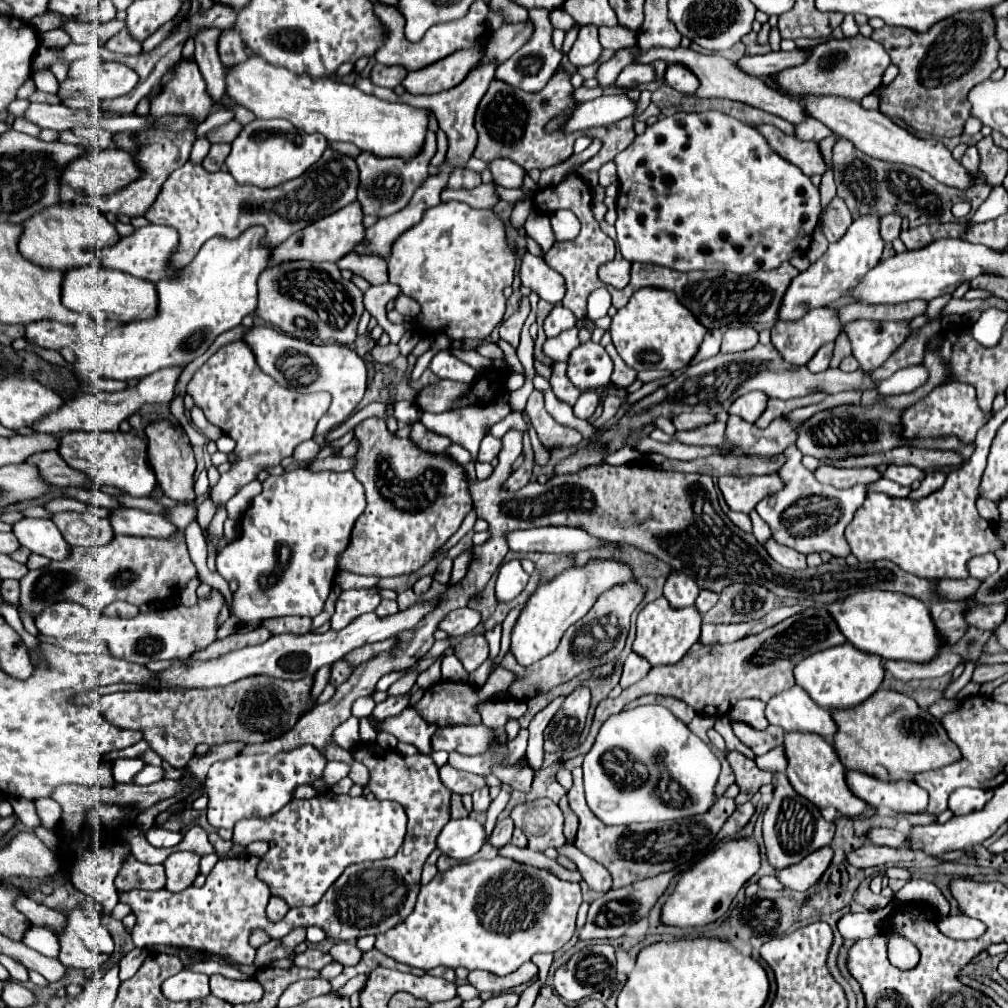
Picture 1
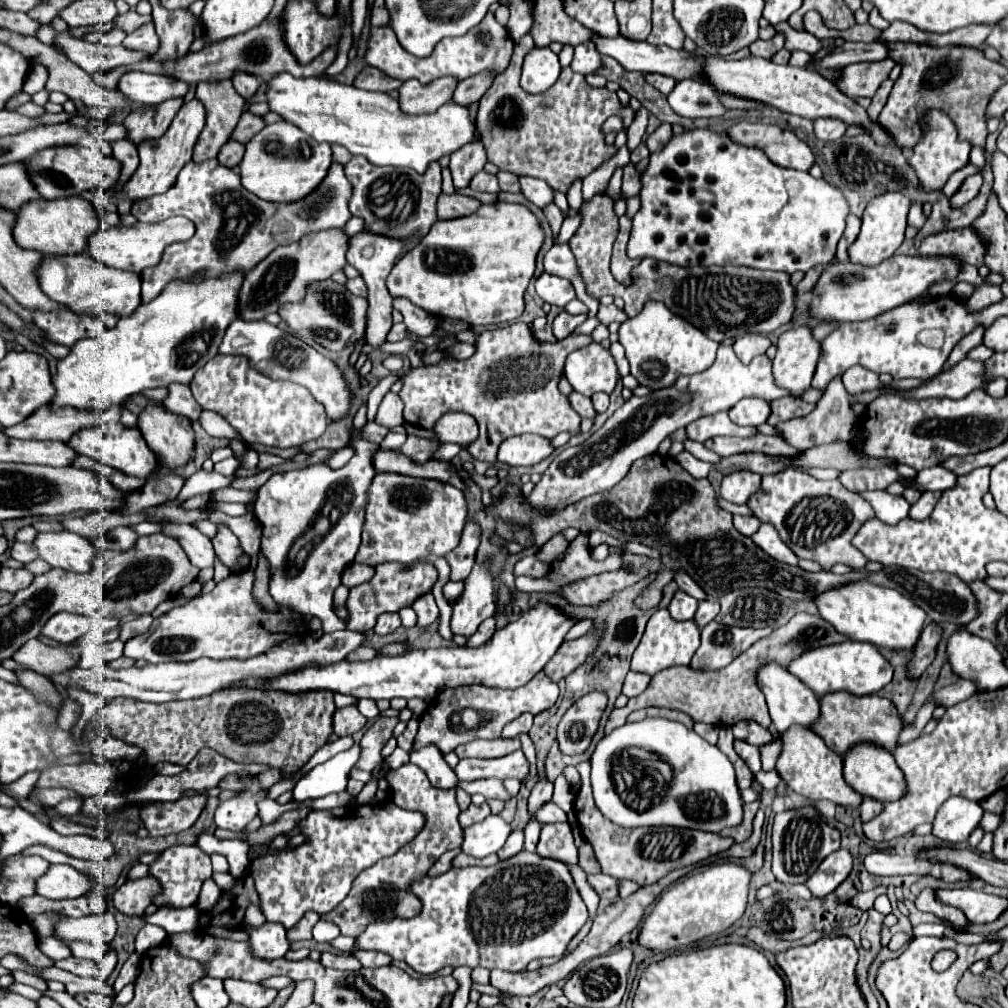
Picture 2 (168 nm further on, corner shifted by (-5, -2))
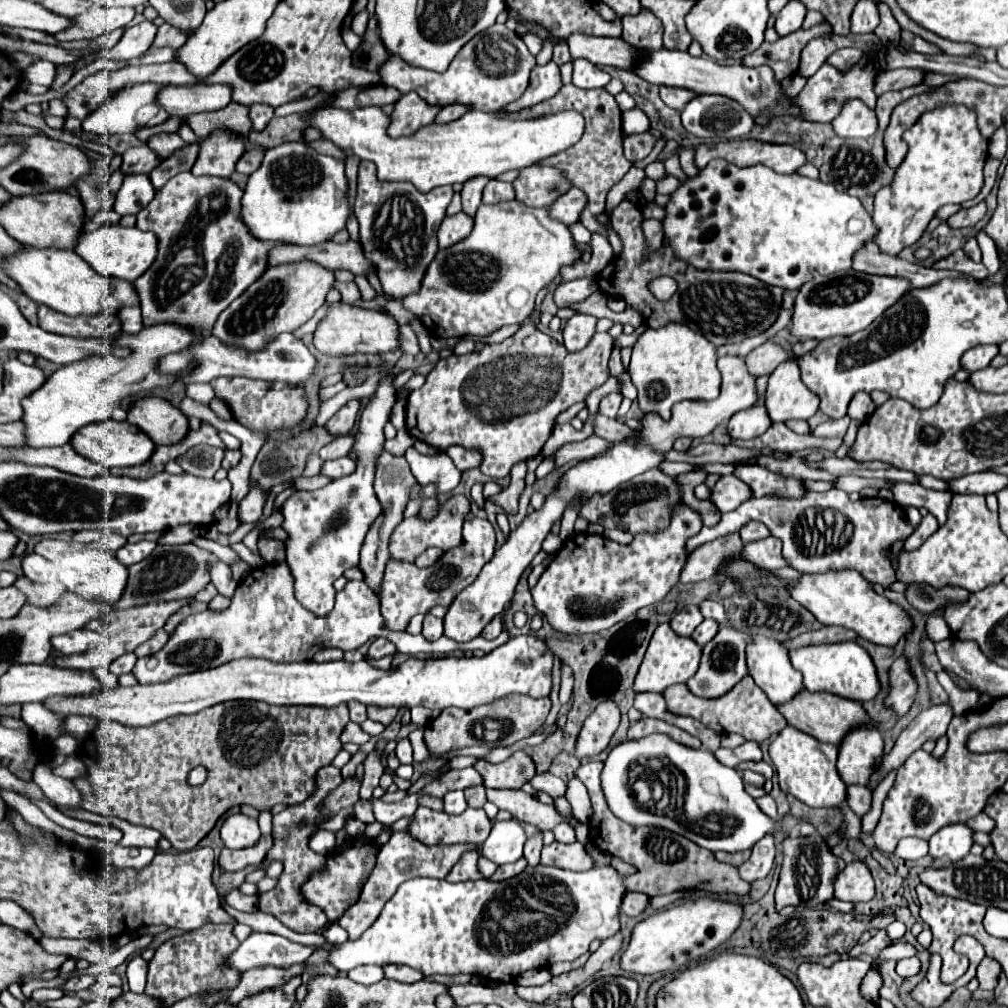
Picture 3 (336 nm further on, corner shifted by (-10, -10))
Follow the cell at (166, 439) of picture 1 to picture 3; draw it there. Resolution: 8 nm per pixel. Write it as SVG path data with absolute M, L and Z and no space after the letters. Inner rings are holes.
M139 399L127 413L127 421L143 429L155 445L177 445L189 433L189 419L165 399Z

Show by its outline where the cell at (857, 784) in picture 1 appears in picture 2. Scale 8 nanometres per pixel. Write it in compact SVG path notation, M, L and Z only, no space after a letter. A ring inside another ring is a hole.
M876 743L852 745L848 749L848 753L842 755L842 759L844 759L844 779L860 795L868 795L878 801L896 801L906 791L902 771L898 769L892 753L886 751L884 747L880 747Z

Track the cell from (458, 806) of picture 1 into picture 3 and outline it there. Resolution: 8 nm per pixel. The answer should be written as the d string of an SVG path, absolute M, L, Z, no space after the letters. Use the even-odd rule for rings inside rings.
M483 785L467 789L465 797L467 797L467 805L469 807L483 807L487 803L487 799L485 799L485 787Z

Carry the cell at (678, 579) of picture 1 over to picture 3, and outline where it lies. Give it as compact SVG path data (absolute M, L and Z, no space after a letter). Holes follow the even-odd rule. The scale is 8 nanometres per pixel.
M687 605L671 619L671 629L675 633L683 635L683 637L689 637L701 621L703 621L703 615L701 615L699 607L697 605Z

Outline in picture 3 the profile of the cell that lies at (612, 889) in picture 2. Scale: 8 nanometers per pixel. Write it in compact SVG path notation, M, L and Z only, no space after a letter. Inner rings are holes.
M627 891L623 897L623 905L621 905L621 913L627 913L631 917L639 915L641 911L645 911L647 907L647 895L645 893L637 893L637 891Z

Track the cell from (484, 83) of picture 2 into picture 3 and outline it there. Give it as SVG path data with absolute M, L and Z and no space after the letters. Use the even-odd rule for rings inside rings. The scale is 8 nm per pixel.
M447 105L447 107L443 107L441 111L439 111L439 115L437 115L437 123L447 123L447 121L455 121L455 119L459 119L459 117L463 117L465 113L467 113L469 109L463 109L461 105Z

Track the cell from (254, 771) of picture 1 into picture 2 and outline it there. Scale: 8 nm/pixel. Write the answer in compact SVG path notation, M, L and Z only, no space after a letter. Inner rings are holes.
M242 791L234 799L222 801L216 809L216 827L230 829L230 831L244 831L246 825L258 815L256 803L264 799L266 791Z

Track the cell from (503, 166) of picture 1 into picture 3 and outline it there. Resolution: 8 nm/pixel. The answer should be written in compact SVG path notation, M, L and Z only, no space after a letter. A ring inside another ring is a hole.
M573 187L567 193L563 193L563 197L555 199L551 203L549 213L551 213L551 217L559 219L561 223L569 225L573 221L579 221L579 215L581 215L583 207L585 207L585 195L583 195L581 189Z

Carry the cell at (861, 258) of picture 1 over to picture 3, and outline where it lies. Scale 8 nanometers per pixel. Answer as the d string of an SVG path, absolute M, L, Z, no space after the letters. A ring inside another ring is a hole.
M943 105L923 113L919 121L903 133L903 139L909 145L909 153L897 167L893 183L875 195L873 211L877 227L873 243L881 253L893 257L919 241L941 205L963 203L979 193L987 159L987 141L979 133L975 113L963 105Z

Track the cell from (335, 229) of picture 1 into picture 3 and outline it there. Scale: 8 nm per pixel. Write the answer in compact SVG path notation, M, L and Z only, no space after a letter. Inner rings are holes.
M293 261L287 265L269 267L253 285L245 289L215 321L213 335L229 345L241 345L249 351L263 349L279 333L291 333L307 323L325 303L329 289L335 283L335 271L315 261Z

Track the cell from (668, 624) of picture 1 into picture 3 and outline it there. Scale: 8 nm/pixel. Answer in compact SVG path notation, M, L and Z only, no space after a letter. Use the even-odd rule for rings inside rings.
M661 623L649 643L649 649L645 653L645 659L639 667L639 673L635 677L635 691L655 691L661 693L665 687L675 685L675 683L687 683L697 667L699 667L699 659L701 659L701 647L691 639L691 637L679 637L669 623Z

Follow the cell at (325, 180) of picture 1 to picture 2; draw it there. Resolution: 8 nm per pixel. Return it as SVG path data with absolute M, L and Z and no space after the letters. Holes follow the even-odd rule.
M216 159L204 163L186 163L178 173L176 183L160 195L146 197L132 203L132 215L138 221L162 221L174 215L186 217L196 225L192 239L184 243L172 243L164 249L158 265L140 273L142 277L142 303L150 303L158 297L170 281L198 281L196 273L204 273L208 279L218 279L234 271L254 269L272 249L300 241L308 233L318 233L334 227L342 227L352 215L348 211L350 181L346 181L344 167L334 163L326 181L318 187L314 197L298 201L298 205L270 205L250 191L242 189L238 173L220 165Z

